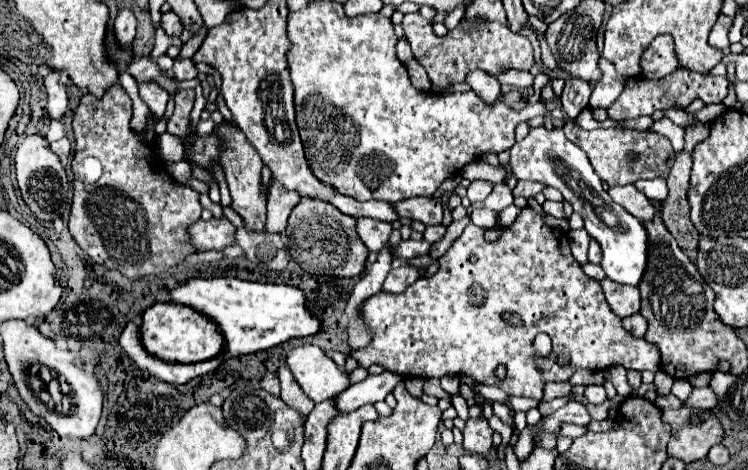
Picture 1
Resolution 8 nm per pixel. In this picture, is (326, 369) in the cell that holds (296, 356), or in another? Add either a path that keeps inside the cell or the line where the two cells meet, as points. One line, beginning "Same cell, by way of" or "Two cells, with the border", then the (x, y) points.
Same cell, by way of (311, 362)

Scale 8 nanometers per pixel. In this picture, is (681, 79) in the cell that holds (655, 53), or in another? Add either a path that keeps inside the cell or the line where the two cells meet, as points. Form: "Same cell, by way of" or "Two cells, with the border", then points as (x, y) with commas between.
Two cells, with the border (640, 77), (644, 80), (659, 80), (660, 78), (663, 78), (664, 76), (667, 76), (668, 74), (675, 72), (678, 68), (681, 67)

